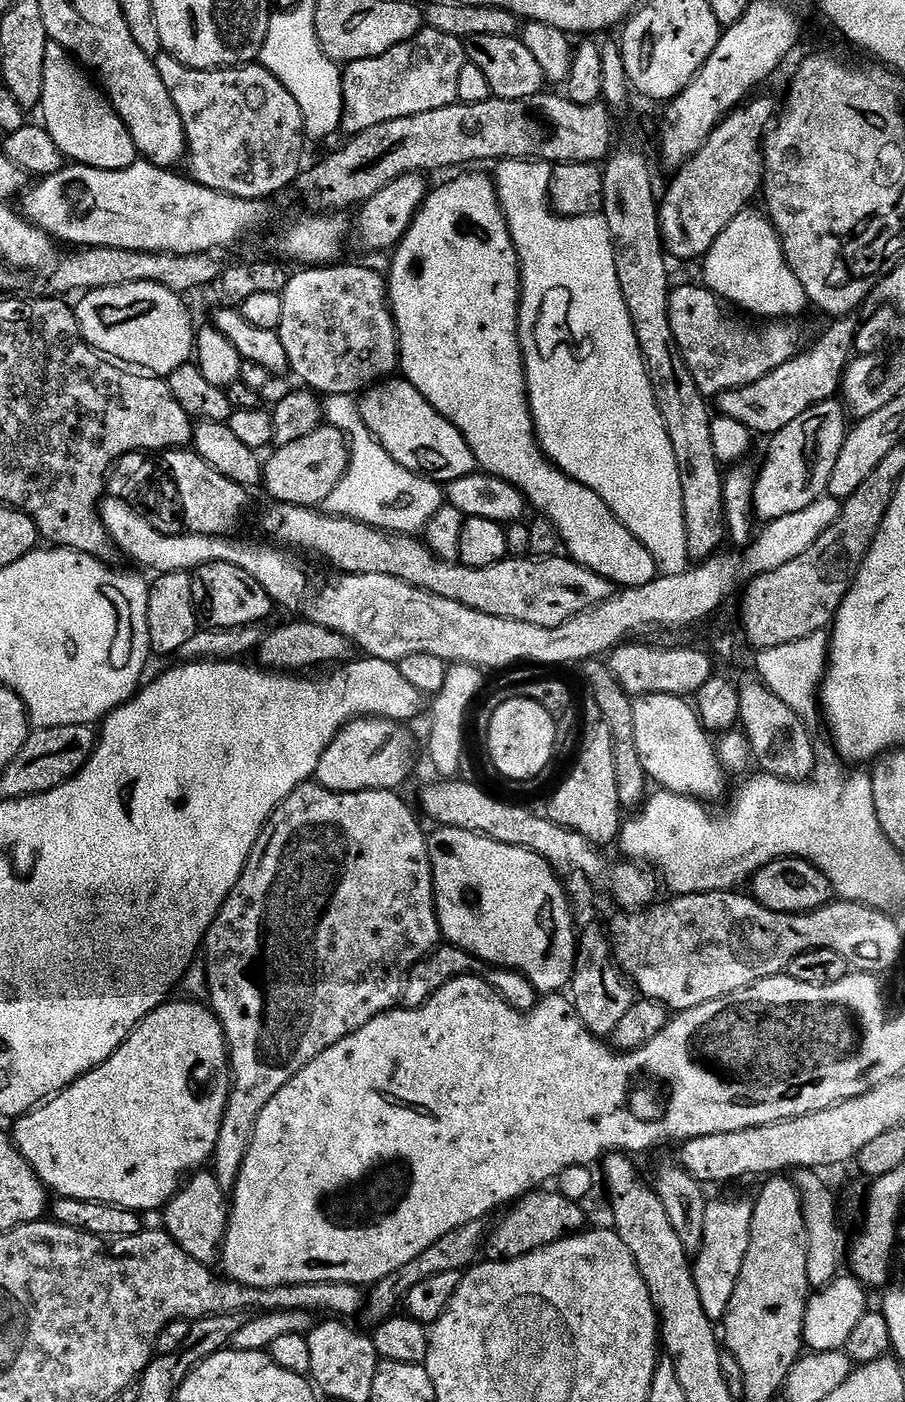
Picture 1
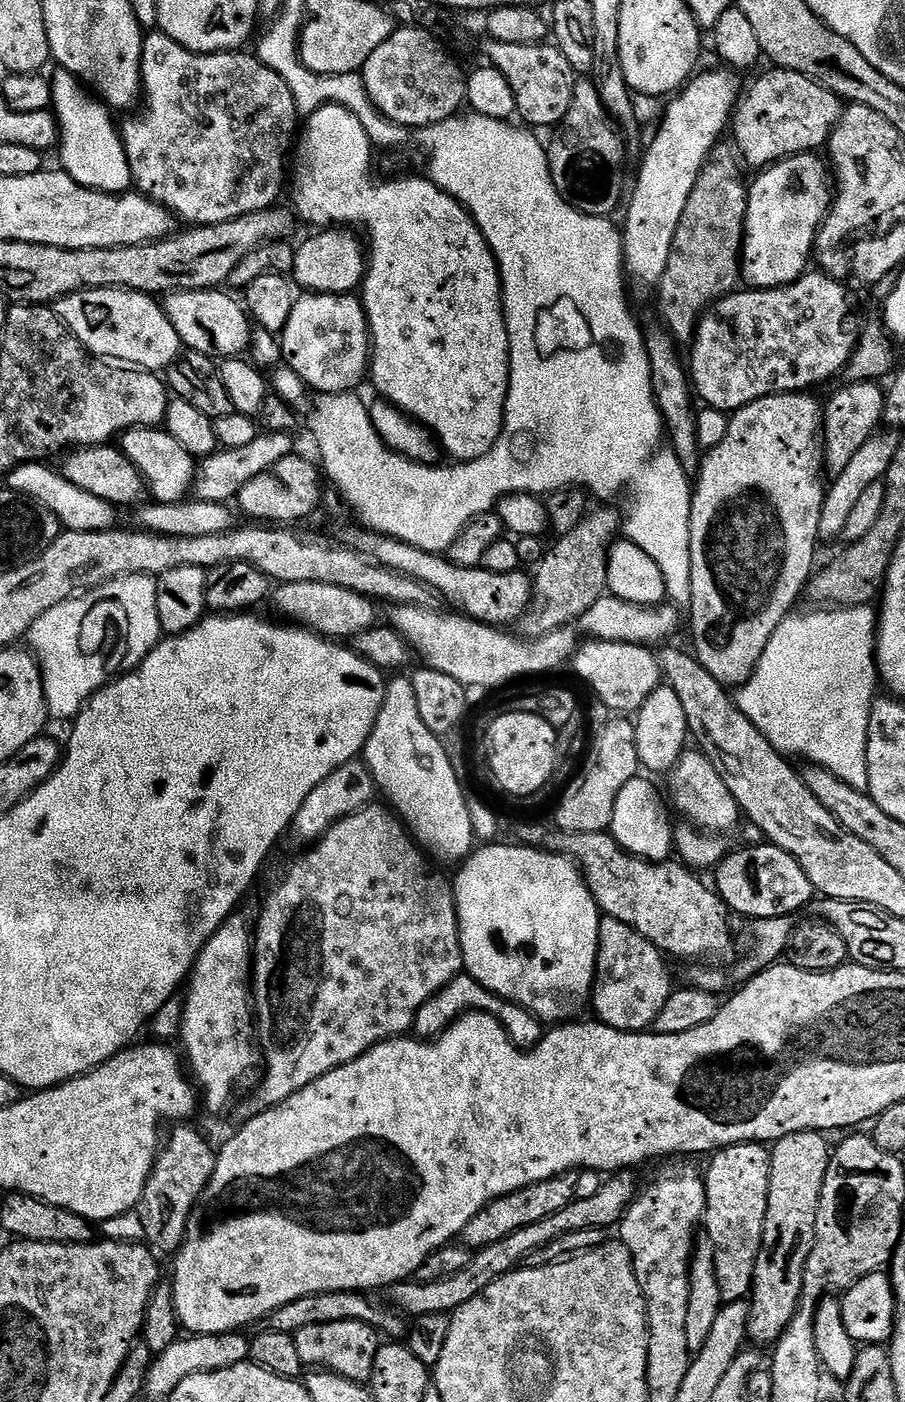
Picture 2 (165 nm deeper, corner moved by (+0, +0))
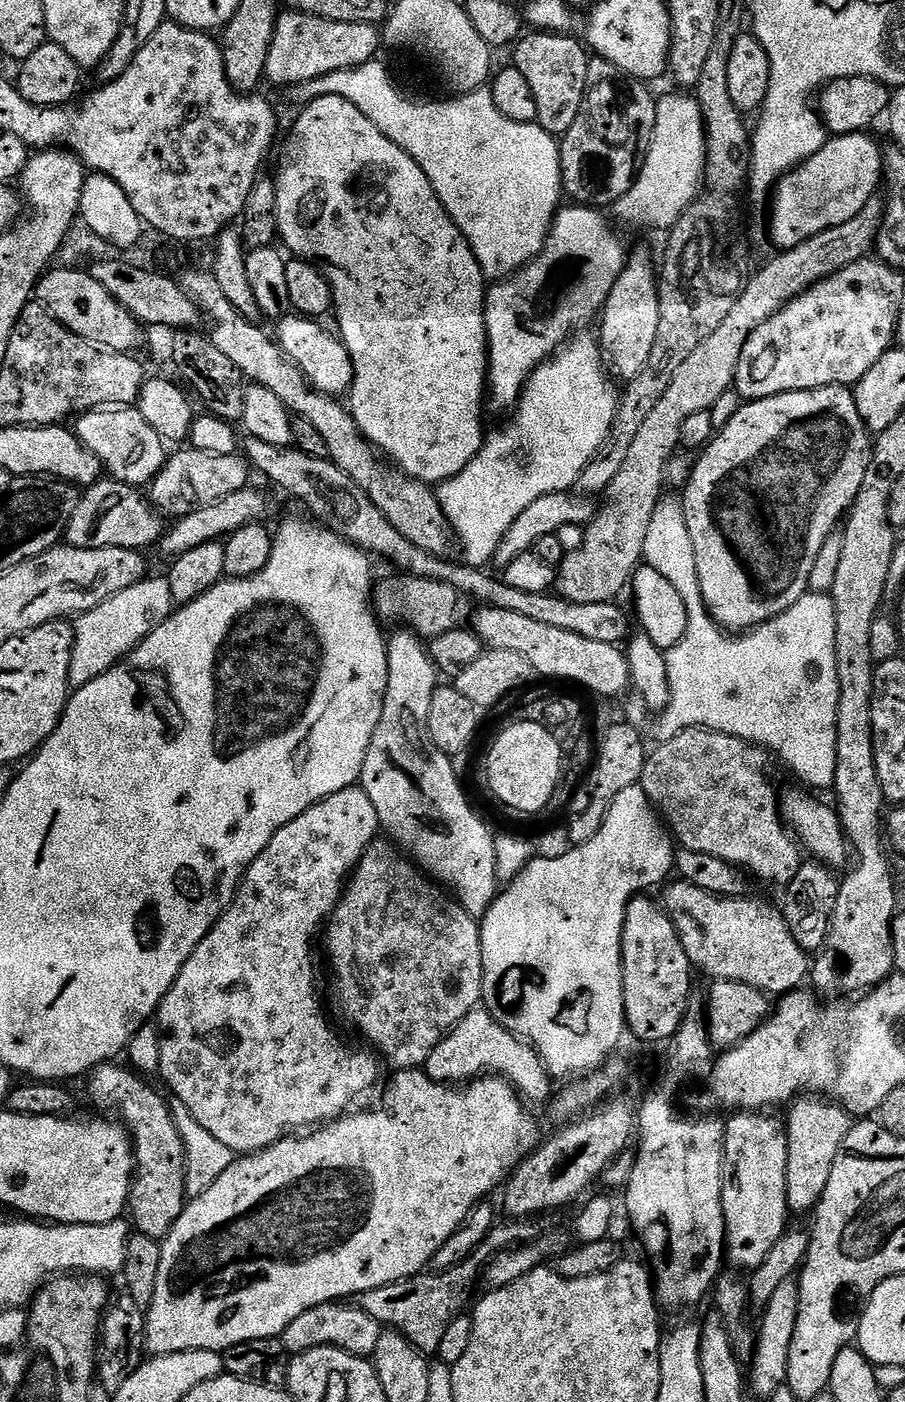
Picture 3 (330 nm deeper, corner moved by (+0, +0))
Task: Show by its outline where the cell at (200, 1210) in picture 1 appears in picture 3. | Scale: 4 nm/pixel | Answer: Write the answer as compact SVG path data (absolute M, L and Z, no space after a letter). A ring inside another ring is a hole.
M109 1062L92 1069L87 1077L88 1096L96 1107L104 1111L101 1113L115 1114L124 1127L130 1130L134 1149L134 1175L132 1191L128 1194L127 1211L137 1233L148 1235L160 1242L184 1213L186 1203L184 1139L172 1117L169 1101L167 1099L164 1101L144 1081L147 1079L143 1075L137 1074L131 1067L125 1067L123 1068L120 1062Z

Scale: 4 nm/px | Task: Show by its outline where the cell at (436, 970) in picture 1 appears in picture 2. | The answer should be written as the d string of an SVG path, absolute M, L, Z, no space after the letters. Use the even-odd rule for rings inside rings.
M461 974L455 976L453 980L446 981L422 1006L422 1010L418 1010L414 1025L415 1035L420 1038L438 1037L458 1017L465 1016L467 1012L488 1012L508 1031L508 1036L514 1041L517 1048L525 1050L534 1047L543 1038L546 1031L545 1025L531 1010L504 1000L498 994L486 990L486 986L478 983L473 976Z

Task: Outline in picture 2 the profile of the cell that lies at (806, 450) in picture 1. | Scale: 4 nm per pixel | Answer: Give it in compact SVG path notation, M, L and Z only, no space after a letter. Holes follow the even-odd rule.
M857 380L845 383L845 388L840 388L828 404L822 408L822 448L826 453L826 460L832 463L833 473L846 470L850 458L858 454L858 449L872 436L876 435L884 418L886 392L879 383L871 380Z

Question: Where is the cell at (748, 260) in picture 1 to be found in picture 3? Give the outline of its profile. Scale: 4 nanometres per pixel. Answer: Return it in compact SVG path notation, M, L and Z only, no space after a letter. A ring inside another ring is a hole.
M863 132L832 136L818 154L777 180L771 197L772 217L768 220L768 232L777 249L793 248L822 235L828 228L850 222L866 202L874 199L876 187L882 184L884 152L870 137Z

